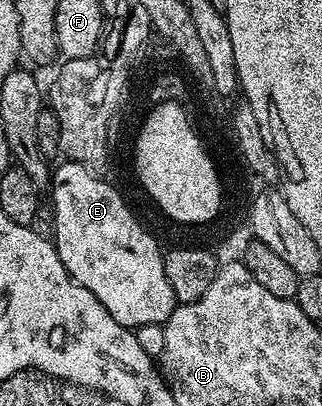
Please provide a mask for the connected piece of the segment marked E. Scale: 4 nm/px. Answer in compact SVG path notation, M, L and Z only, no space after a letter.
M62 161L62 166L52 171L51 191L53 190L53 234L51 241L57 247L59 260L63 260L63 268L119 324L136 328L143 324L162 325L173 314L178 300L171 288L171 280L167 280L165 271L165 256L162 247L157 247L157 242L141 227L141 222L129 211L125 198L109 182L104 182L89 167L78 162Z

